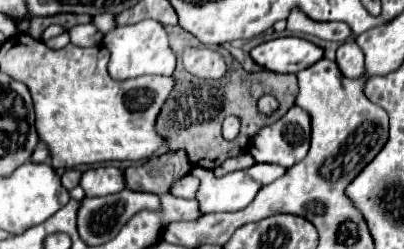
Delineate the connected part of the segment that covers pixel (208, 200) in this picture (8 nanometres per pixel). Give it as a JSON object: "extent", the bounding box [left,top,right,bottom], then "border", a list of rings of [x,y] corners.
{"extent":[197,163,285,213],"border":[[[255,163],[249,169],[227,173],[221,179],[217,179],[213,175],[213,171],[209,171],[209,169],[197,169],[197,173],[199,173],[199,177],[203,177],[201,179],[201,187],[197,191],[197,201],[199,201],[203,213],[213,213],[213,211],[239,211],[239,209],[247,207],[255,199],[259,189],[265,187],[267,183],[273,183],[277,177],[281,177],[285,173],[285,169],[281,165]]]}

